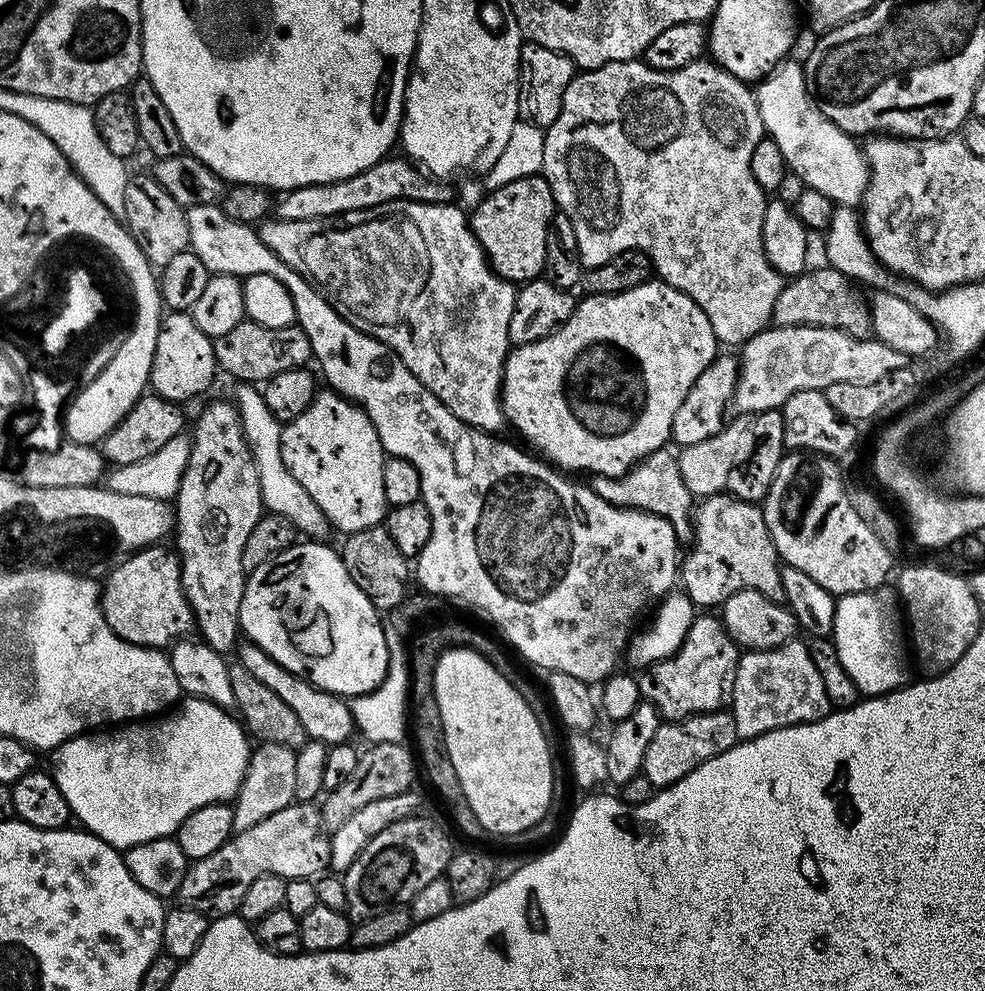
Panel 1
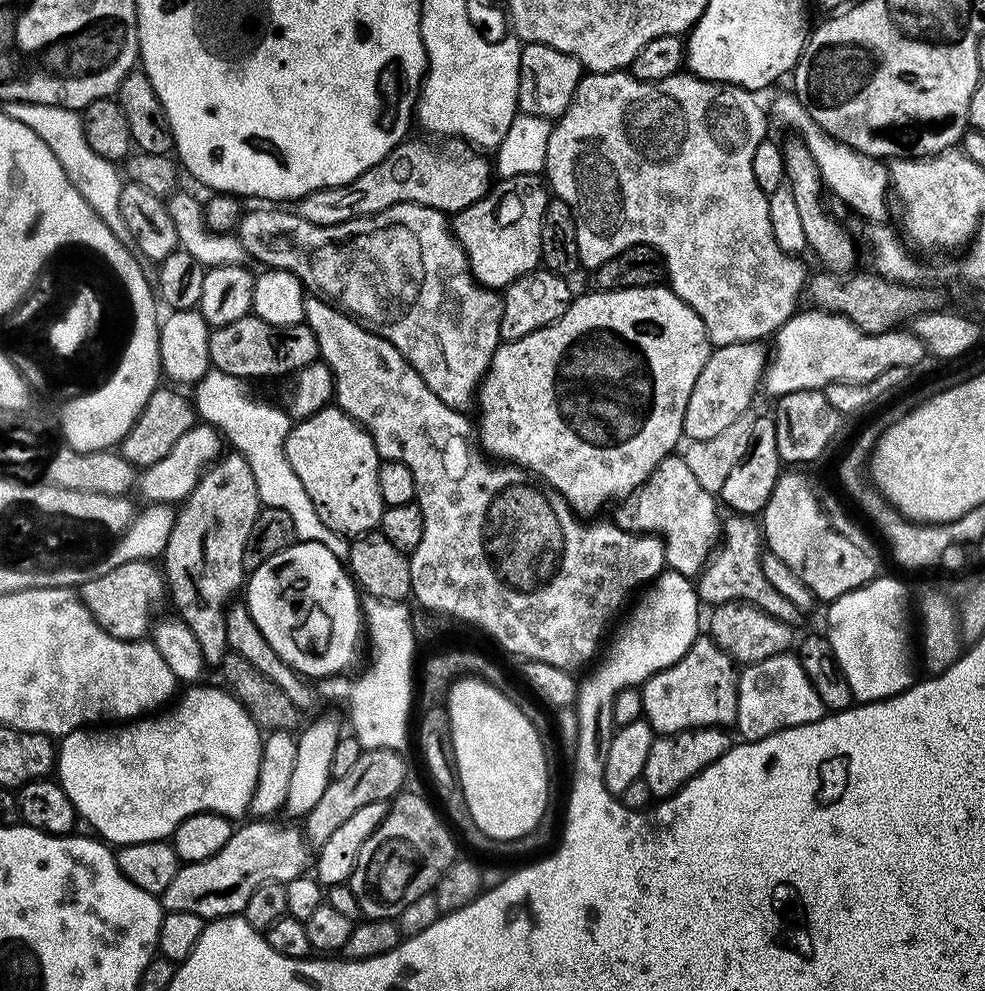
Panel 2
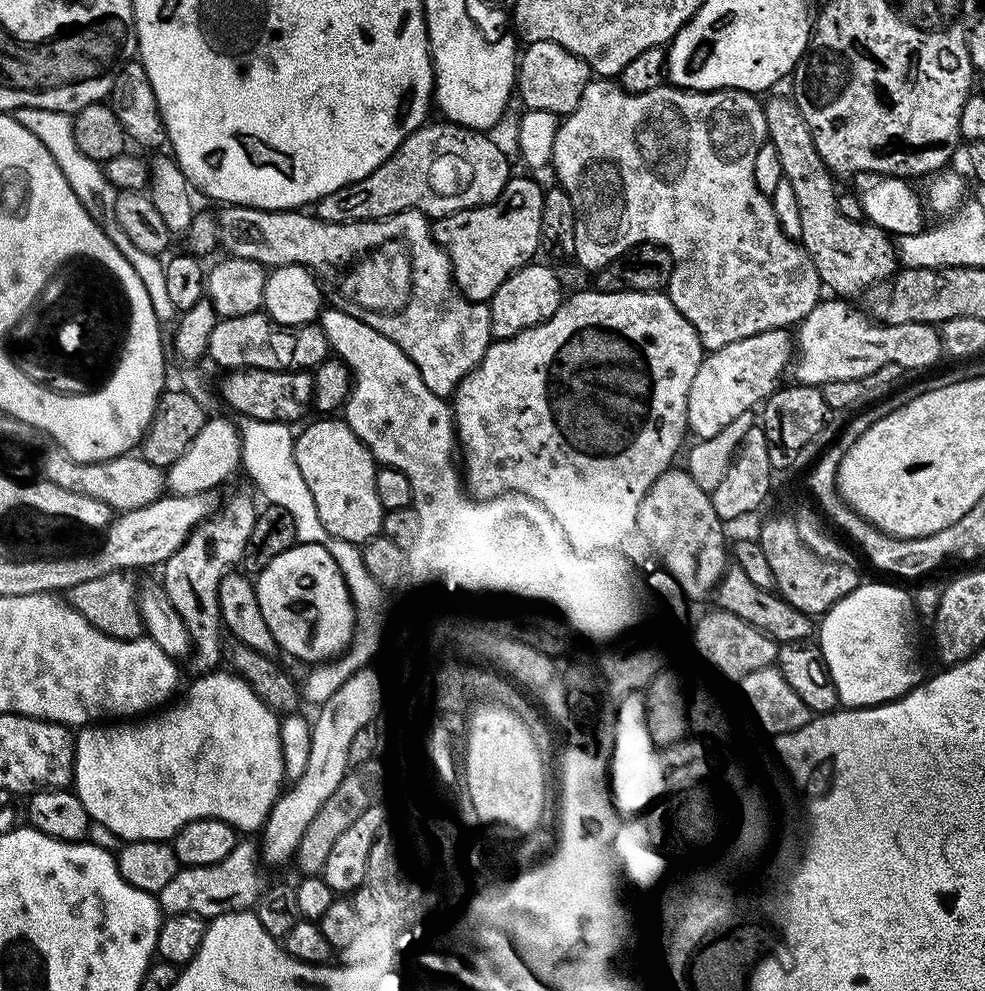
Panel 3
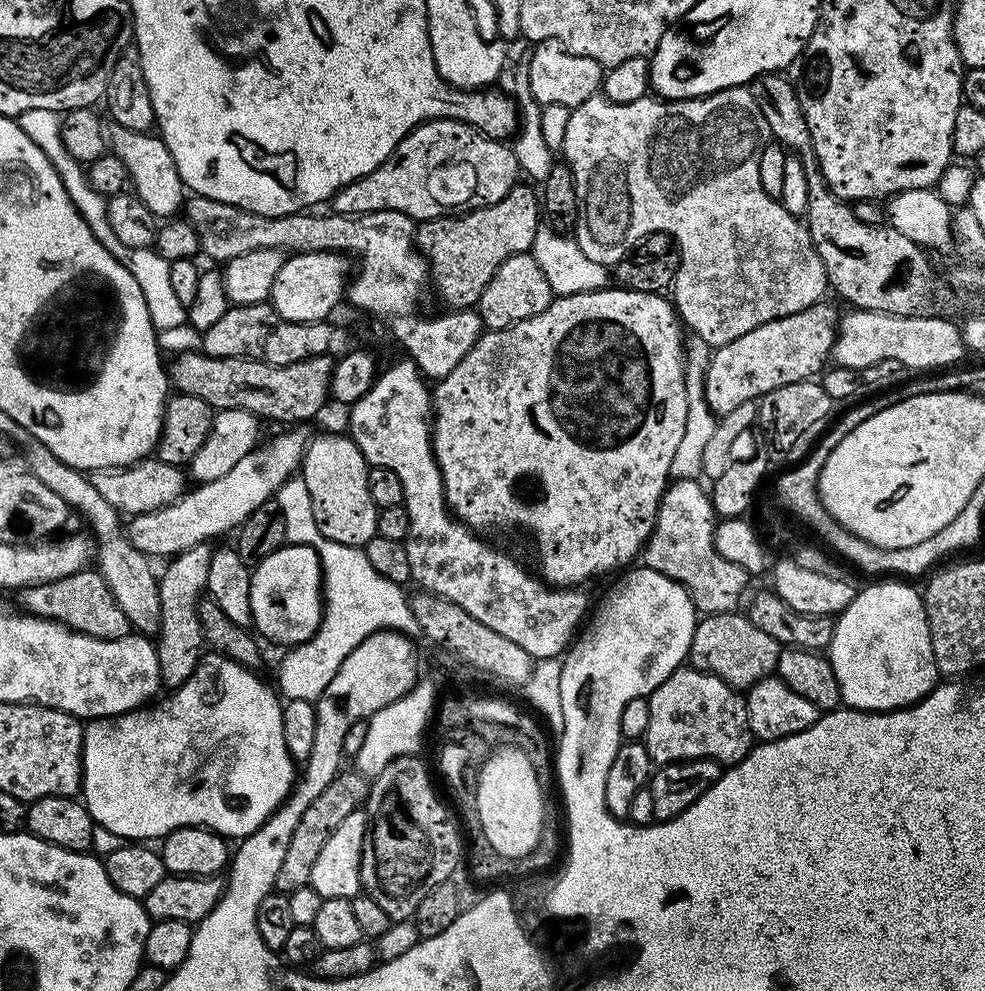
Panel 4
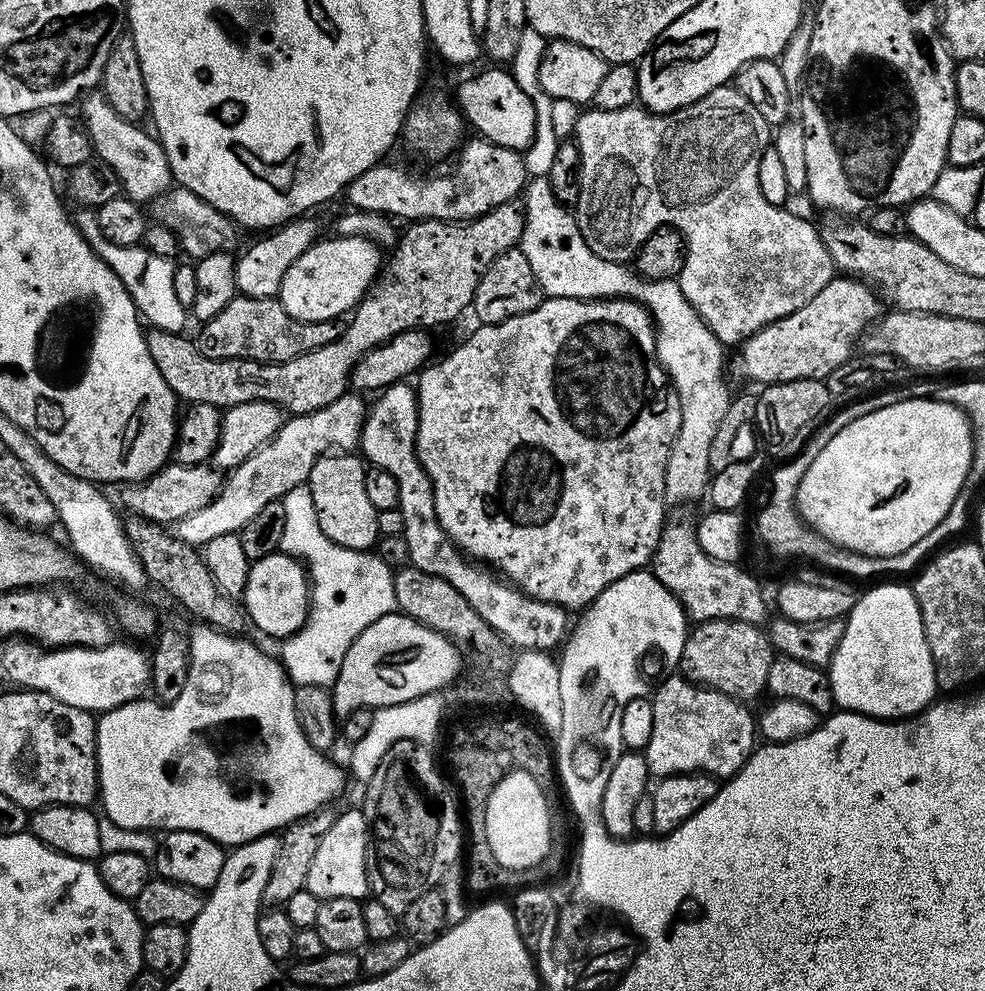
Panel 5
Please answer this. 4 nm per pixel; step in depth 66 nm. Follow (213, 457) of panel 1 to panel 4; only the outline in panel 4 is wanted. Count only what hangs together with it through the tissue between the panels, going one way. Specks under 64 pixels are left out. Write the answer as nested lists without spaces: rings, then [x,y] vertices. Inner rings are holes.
[[[207,543],[188,548],[167,561],[168,569],[159,573],[160,631],[154,643],[160,667],[160,683],[165,689],[175,690],[184,685],[200,665],[205,651],[204,627],[200,621],[200,602],[205,595],[210,574],[213,549]]]

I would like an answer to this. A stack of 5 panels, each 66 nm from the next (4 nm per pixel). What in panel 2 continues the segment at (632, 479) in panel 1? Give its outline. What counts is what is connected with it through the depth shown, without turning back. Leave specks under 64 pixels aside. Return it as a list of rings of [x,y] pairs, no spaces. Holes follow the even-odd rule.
[[[683,455],[667,456],[650,474],[650,478],[631,497],[628,512],[632,515],[631,527],[641,534],[655,534],[664,542],[664,563],[669,569],[689,578],[699,577],[704,571],[708,557],[712,555],[722,532],[722,516],[716,513],[718,500],[713,493],[702,490],[694,478],[690,466],[686,466]]]

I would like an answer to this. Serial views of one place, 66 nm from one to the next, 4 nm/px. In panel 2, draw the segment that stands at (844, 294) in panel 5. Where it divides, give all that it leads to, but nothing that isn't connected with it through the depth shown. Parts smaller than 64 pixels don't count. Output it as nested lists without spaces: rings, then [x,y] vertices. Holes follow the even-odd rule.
[[[751,340],[721,348],[713,347],[706,366],[702,366],[702,374],[698,374],[698,382],[694,382],[694,390],[690,390],[690,402],[686,402],[684,436],[689,441],[714,438],[714,434],[726,430],[734,418],[753,407],[752,399],[756,396],[756,388],[758,392],[761,387],[770,359],[769,349],[764,346]]]

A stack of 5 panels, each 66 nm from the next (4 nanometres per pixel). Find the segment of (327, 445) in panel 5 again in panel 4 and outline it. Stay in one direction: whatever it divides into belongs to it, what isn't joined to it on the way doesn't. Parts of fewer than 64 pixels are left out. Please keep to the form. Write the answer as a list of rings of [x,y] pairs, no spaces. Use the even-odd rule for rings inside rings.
[[[284,430],[268,445],[257,447],[242,462],[234,465],[234,470],[222,474],[222,478],[209,484],[200,484],[196,489],[187,491],[179,500],[157,512],[147,512],[131,517],[126,524],[128,541],[149,558],[164,556],[171,558],[180,555],[188,548],[205,542],[212,542],[223,532],[239,529],[244,521],[268,500],[273,499],[280,487],[293,479],[301,471],[304,451],[309,437],[300,430]]]

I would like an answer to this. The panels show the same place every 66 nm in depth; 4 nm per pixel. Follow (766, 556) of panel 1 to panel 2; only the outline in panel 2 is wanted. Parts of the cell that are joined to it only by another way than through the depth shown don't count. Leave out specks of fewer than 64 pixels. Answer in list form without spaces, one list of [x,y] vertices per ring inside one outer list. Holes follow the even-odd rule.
[[[728,514],[723,517],[722,539],[708,557],[704,571],[695,581],[695,588],[699,599],[708,606],[728,604],[732,600],[738,600],[752,604],[755,608],[761,608],[766,614],[778,618],[778,622],[786,622],[793,626],[799,626],[806,618],[805,613],[800,611],[789,598],[780,594],[770,584],[770,579],[766,578],[762,559],[762,528],[750,516]]]

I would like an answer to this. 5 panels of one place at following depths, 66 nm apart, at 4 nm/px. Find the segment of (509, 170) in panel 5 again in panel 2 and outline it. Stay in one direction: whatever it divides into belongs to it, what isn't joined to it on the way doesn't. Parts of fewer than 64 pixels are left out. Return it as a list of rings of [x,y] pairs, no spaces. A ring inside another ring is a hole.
[[[448,138],[435,148],[432,144],[423,144],[420,140],[405,139],[390,155],[382,158],[366,174],[354,178],[354,182],[314,190],[306,194],[301,200],[295,201],[294,211],[297,216],[306,218],[306,222],[314,222],[314,226],[334,226],[338,222],[353,220],[359,216],[373,216],[395,204],[421,204],[445,214],[455,214],[466,206],[478,202],[488,194],[490,185],[494,180],[494,168],[483,151],[477,150],[473,145],[459,139]]]

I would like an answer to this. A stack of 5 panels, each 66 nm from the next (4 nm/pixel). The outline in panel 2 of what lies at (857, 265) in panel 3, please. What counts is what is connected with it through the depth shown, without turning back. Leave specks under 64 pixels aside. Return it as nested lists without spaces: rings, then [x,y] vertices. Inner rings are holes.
[[[793,138],[789,144],[783,145],[784,175],[794,194],[794,202],[798,205],[798,215],[802,221],[806,242],[810,252],[821,260],[827,271],[837,274],[848,274],[857,267],[856,244],[852,236],[843,228],[841,221],[828,212],[825,201],[820,200],[820,192],[825,191],[824,181],[820,179],[820,171],[810,154],[810,150],[799,139]]]

